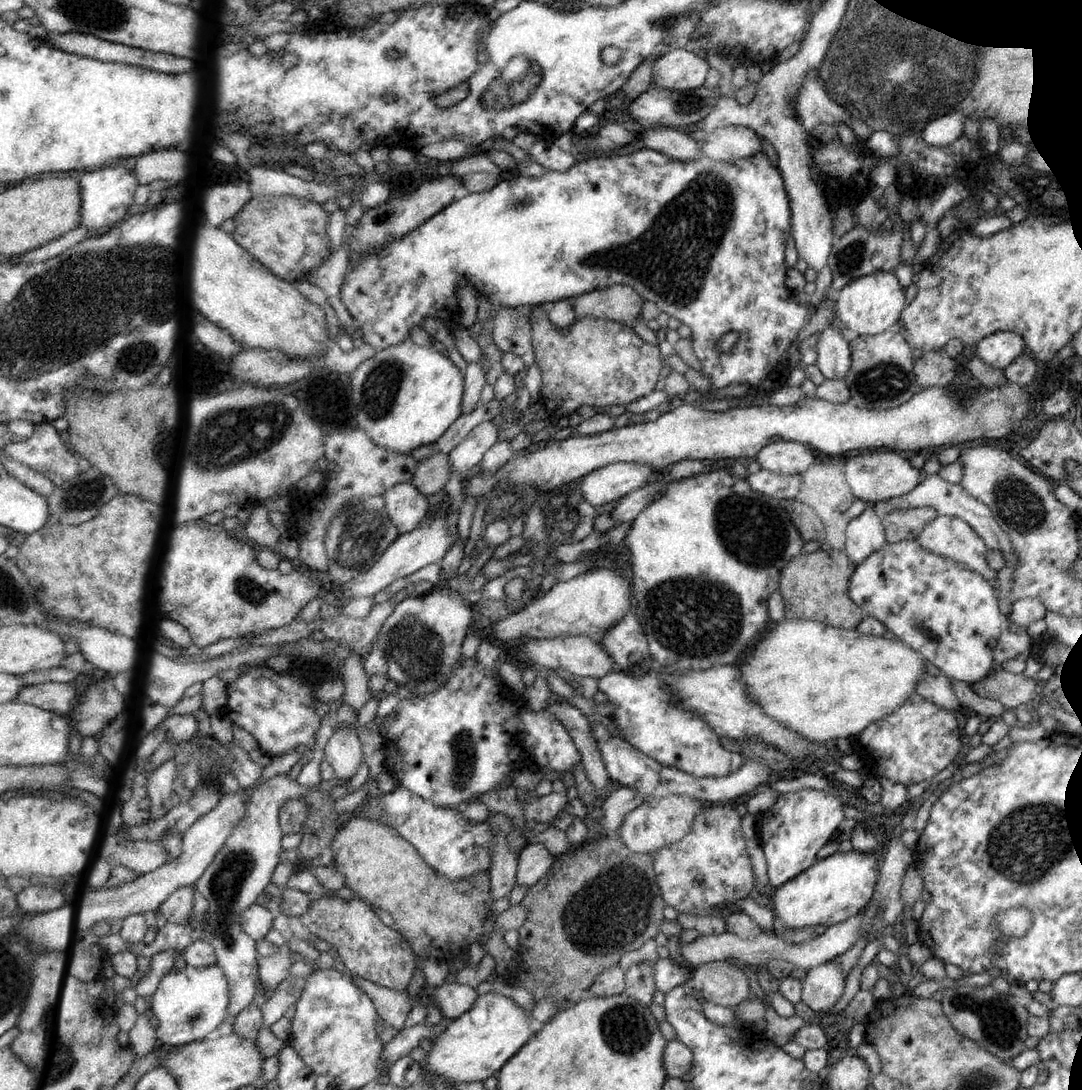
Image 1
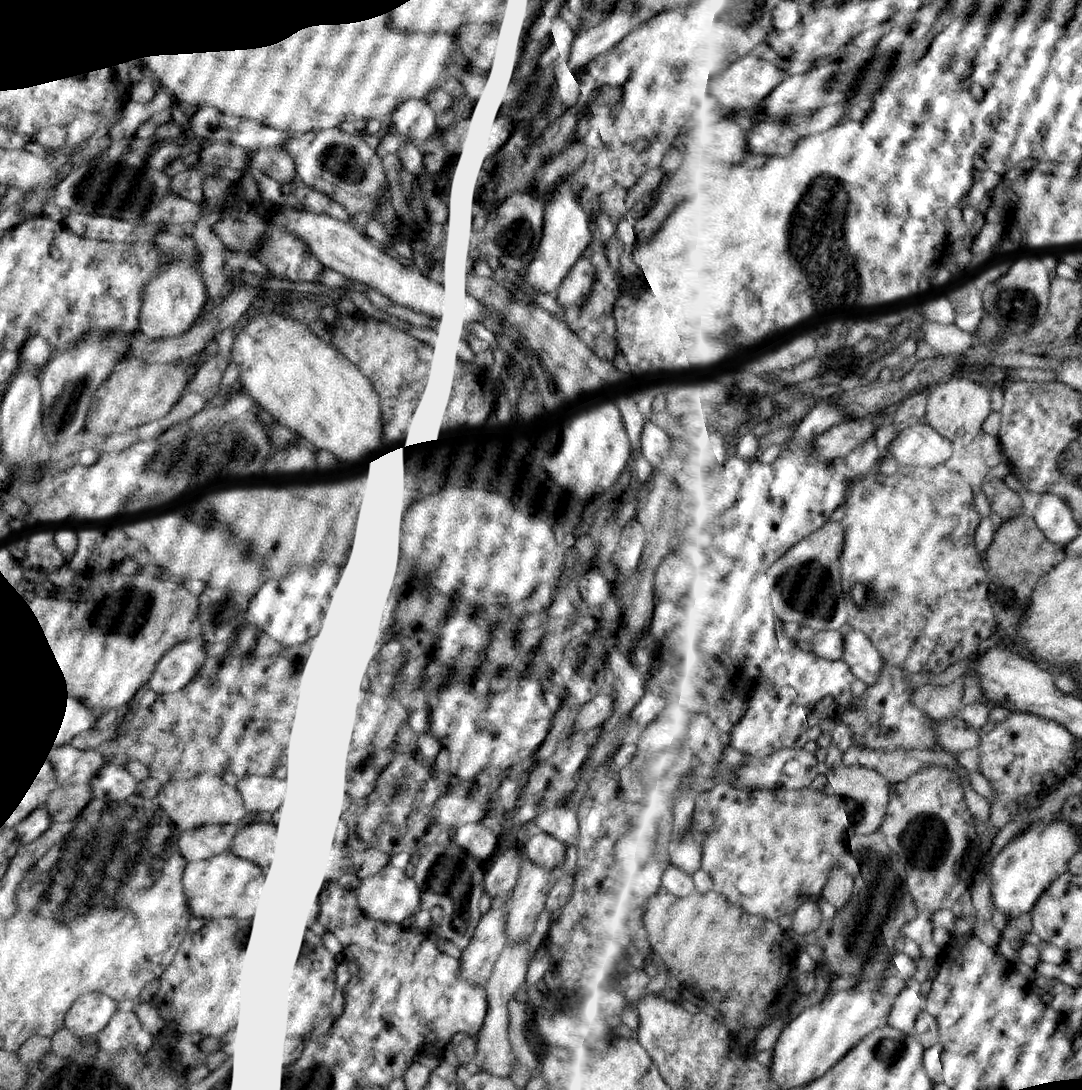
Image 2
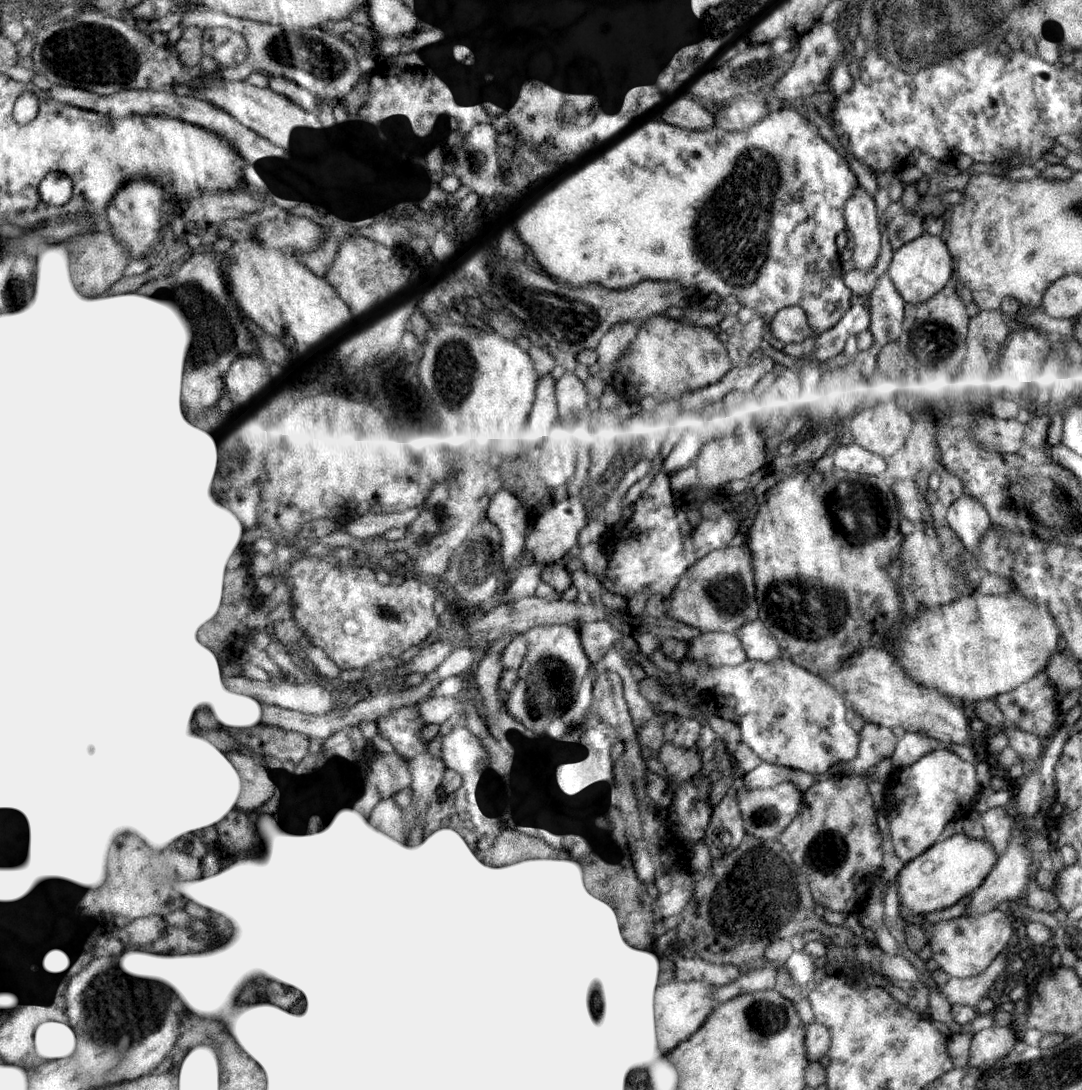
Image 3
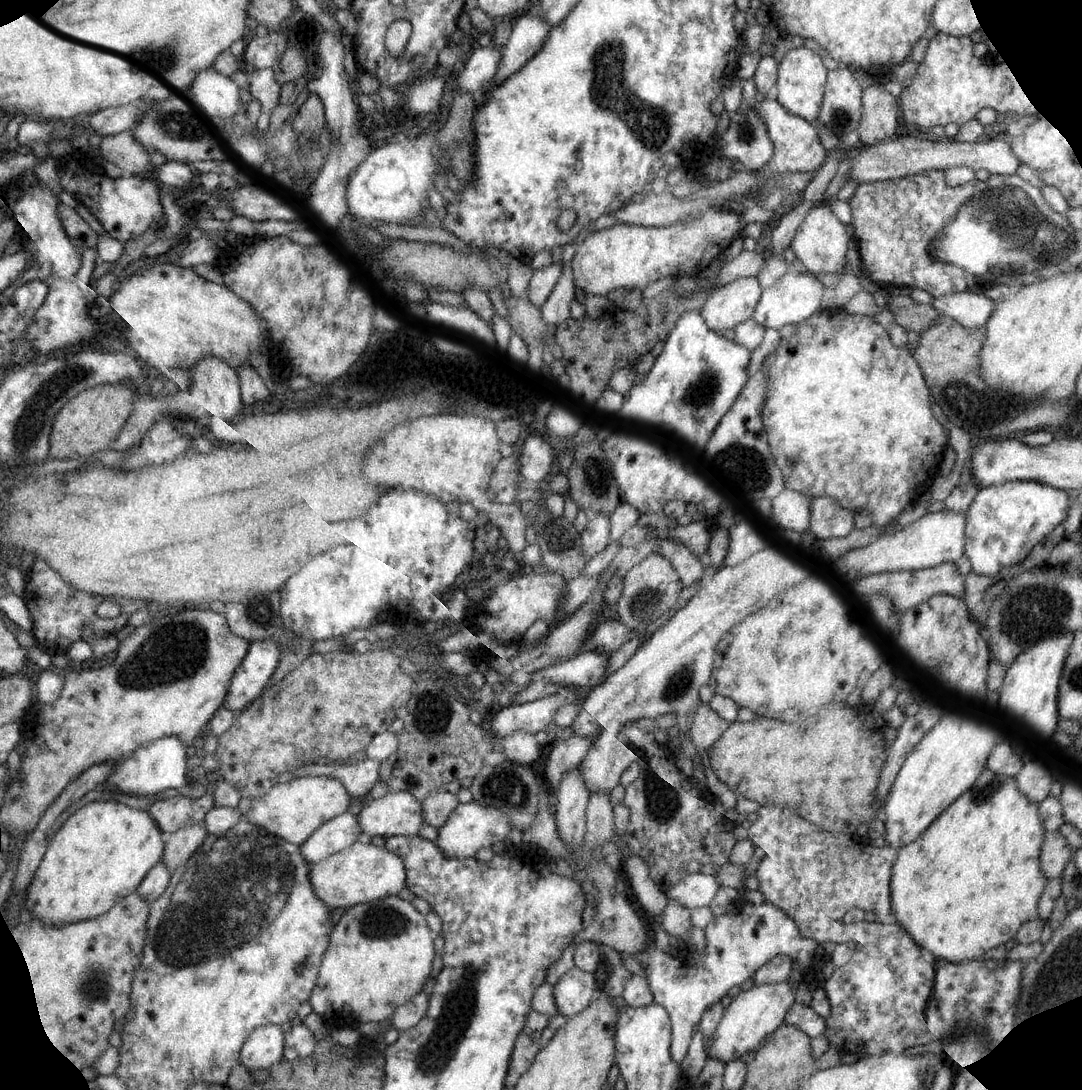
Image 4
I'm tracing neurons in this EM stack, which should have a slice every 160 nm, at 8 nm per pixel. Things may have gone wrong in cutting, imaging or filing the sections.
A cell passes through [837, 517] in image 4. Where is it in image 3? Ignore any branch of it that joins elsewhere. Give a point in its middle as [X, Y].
[759, 645]

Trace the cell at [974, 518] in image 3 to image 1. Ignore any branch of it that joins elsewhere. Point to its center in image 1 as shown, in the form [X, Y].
[864, 535]

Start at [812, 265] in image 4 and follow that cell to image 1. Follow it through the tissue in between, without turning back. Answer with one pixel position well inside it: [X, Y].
[785, 457]

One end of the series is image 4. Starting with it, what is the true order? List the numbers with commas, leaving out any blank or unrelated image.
4, 2, 3, 1

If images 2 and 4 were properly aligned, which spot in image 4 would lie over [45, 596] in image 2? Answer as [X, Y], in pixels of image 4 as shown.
[86, 677]

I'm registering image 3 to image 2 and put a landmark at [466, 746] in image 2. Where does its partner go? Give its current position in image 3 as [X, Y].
[350, 643]

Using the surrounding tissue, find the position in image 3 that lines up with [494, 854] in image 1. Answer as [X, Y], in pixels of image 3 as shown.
[633, 855]

